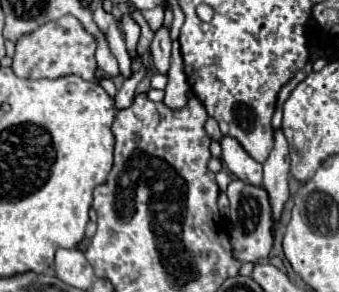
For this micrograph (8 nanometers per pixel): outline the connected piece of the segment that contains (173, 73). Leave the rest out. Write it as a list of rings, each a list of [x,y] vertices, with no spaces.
[[[178,41],[172,43],[172,57],[170,57],[170,69],[168,69],[168,85],[166,85],[166,97],[164,103],[172,109],[180,109],[186,105],[188,97],[188,81],[184,75],[184,65],[182,65],[182,53]]]

